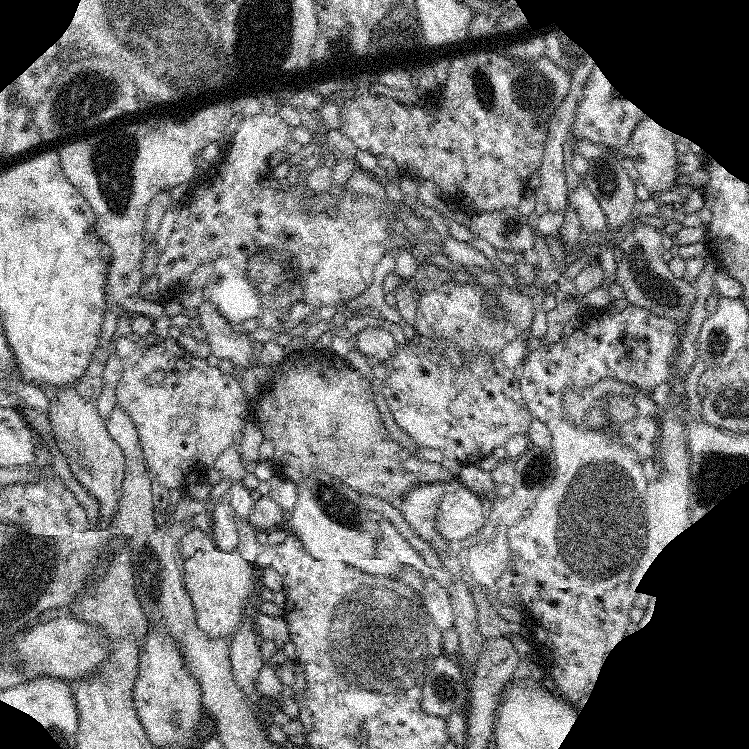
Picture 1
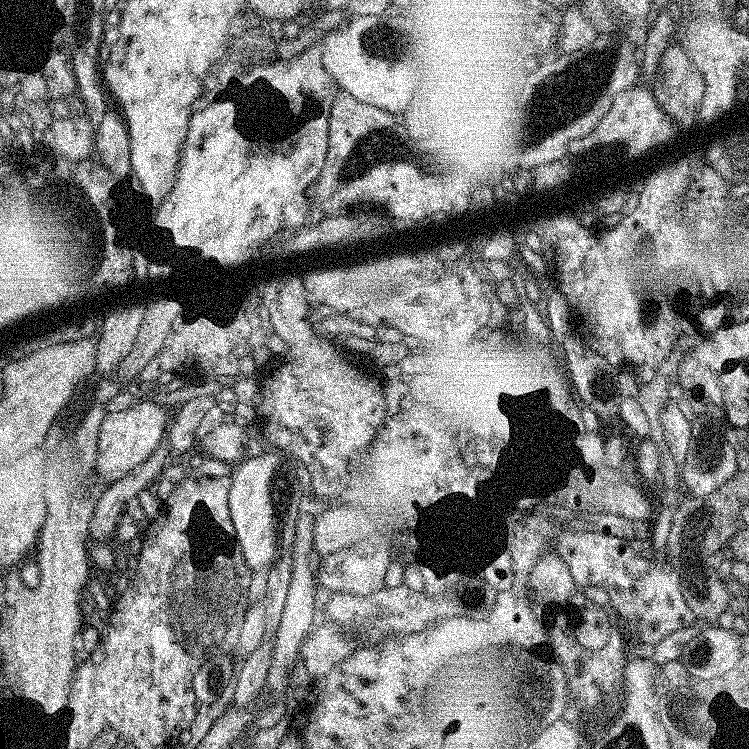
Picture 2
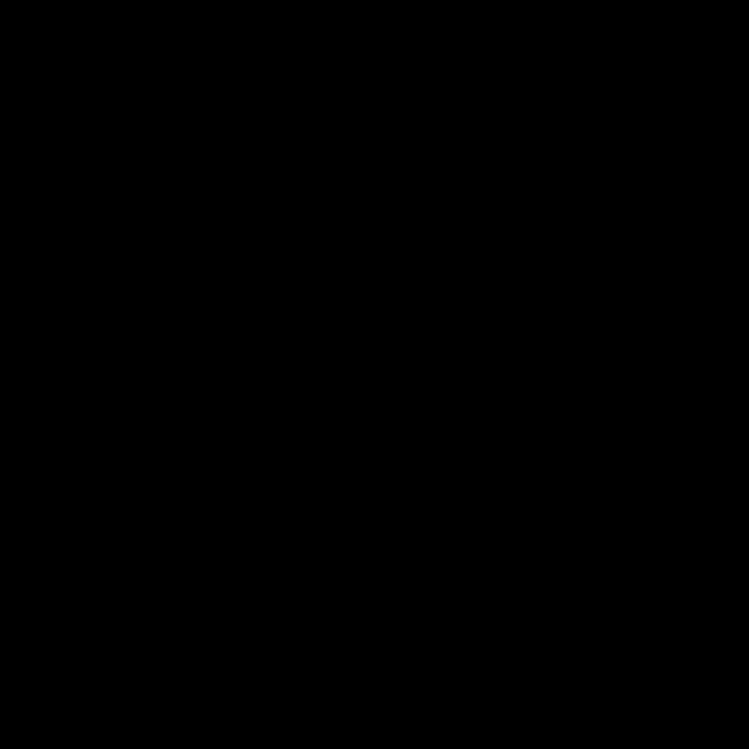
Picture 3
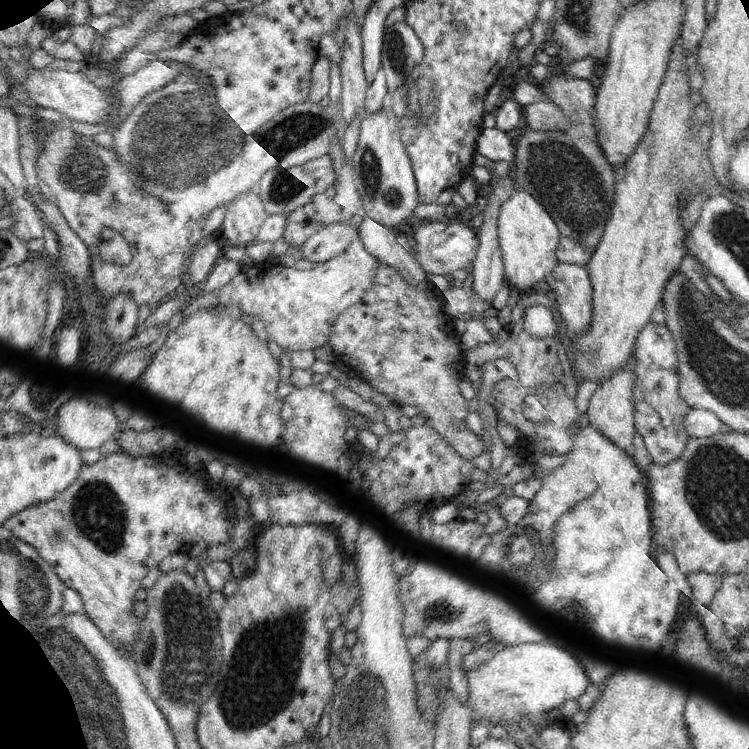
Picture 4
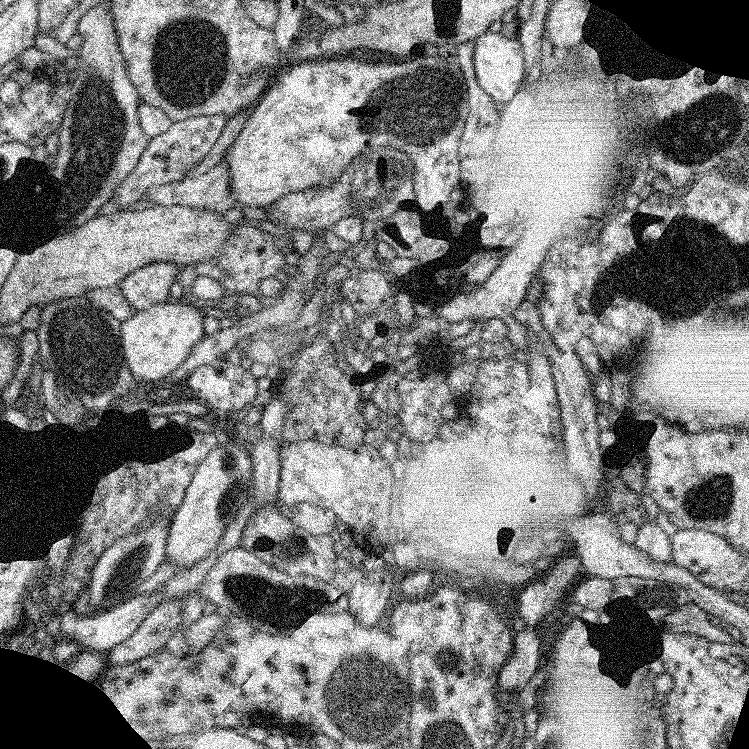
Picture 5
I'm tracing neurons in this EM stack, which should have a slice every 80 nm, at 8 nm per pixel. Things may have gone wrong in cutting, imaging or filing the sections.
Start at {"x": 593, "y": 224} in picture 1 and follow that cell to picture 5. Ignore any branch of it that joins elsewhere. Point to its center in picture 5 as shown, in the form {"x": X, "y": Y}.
{"x": 653, "y": 541}

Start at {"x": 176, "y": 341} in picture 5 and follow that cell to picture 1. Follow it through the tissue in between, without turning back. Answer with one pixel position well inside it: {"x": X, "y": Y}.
{"x": 218, "y": 576}

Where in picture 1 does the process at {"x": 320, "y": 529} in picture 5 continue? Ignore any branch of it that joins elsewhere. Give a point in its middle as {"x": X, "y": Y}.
{"x": 418, "y": 507}

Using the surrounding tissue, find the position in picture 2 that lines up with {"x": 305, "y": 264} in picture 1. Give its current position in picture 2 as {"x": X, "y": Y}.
{"x": 412, "y": 291}

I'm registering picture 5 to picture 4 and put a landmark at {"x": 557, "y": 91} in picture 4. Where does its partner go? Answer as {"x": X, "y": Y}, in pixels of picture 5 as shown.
{"x": 39, "y": 418}

